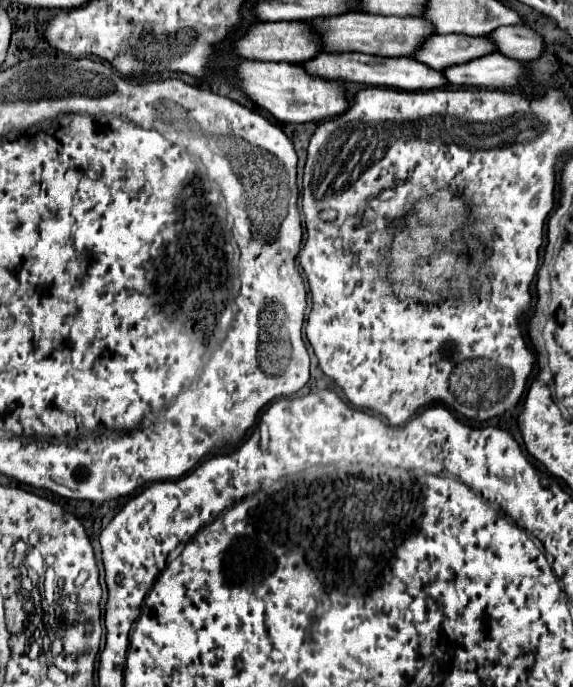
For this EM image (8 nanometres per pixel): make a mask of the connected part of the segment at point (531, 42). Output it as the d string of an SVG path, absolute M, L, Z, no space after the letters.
M505 26L505 28L497 28L497 32L489 36L493 36L493 40L497 42L501 54L515 60L531 62L545 52L543 36L529 26Z

